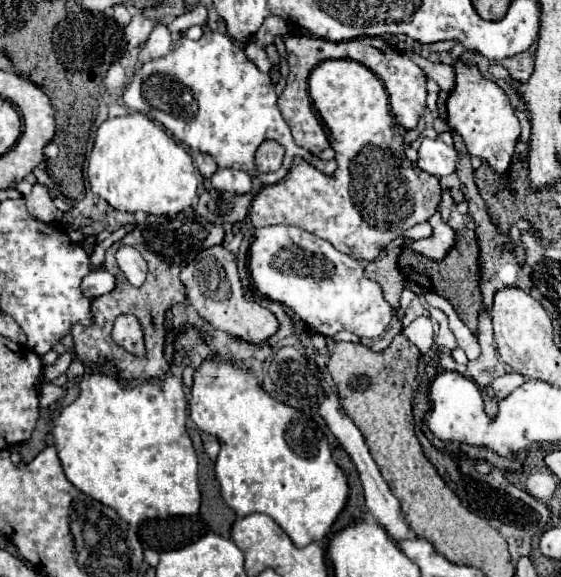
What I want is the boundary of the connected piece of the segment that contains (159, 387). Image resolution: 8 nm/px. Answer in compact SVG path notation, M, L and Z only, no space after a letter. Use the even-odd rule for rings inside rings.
M92 371L82 377L76 401L66 407L52 409L50 419L54 425L54 447L66 479L88 497L116 509L124 521L140 525L146 519L198 513L198 461L186 431L186 397L178 377L164 377L136 387L124 387L116 375Z

